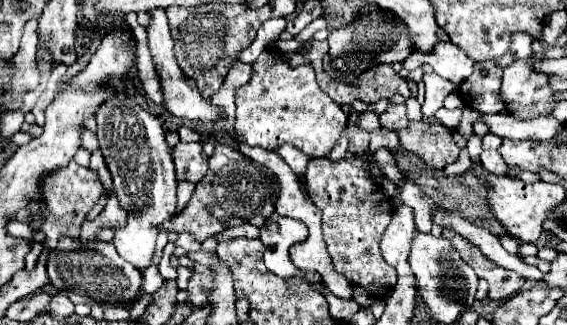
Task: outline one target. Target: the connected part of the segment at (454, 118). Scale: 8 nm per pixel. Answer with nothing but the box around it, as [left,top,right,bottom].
[435,109,461,127]

